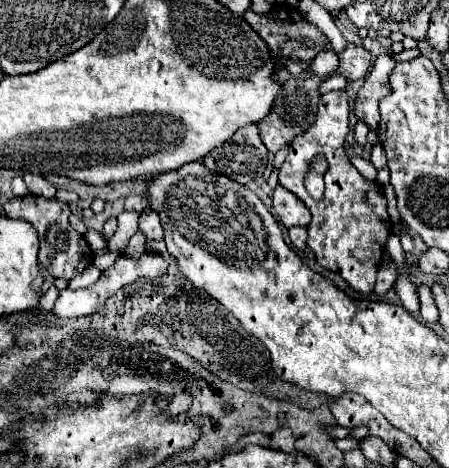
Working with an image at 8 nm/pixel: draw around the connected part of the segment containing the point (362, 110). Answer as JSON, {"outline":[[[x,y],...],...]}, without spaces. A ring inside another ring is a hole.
{"outline":[[[380,54],[376,58],[376,64],[374,64],[370,76],[366,76],[366,82],[358,90],[358,96],[354,100],[354,110],[358,120],[364,120],[370,130],[376,130],[380,124],[378,102],[382,96],[386,96],[390,92],[388,76],[394,66],[396,66],[396,62],[388,54]]]}

